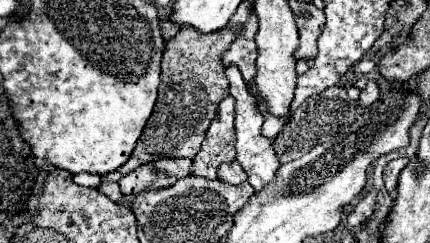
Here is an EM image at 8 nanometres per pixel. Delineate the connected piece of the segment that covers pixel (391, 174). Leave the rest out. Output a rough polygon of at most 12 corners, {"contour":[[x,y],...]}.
{"contour":[[396,158],[384,168],[386,190],[396,196],[398,176],[410,160]]}

